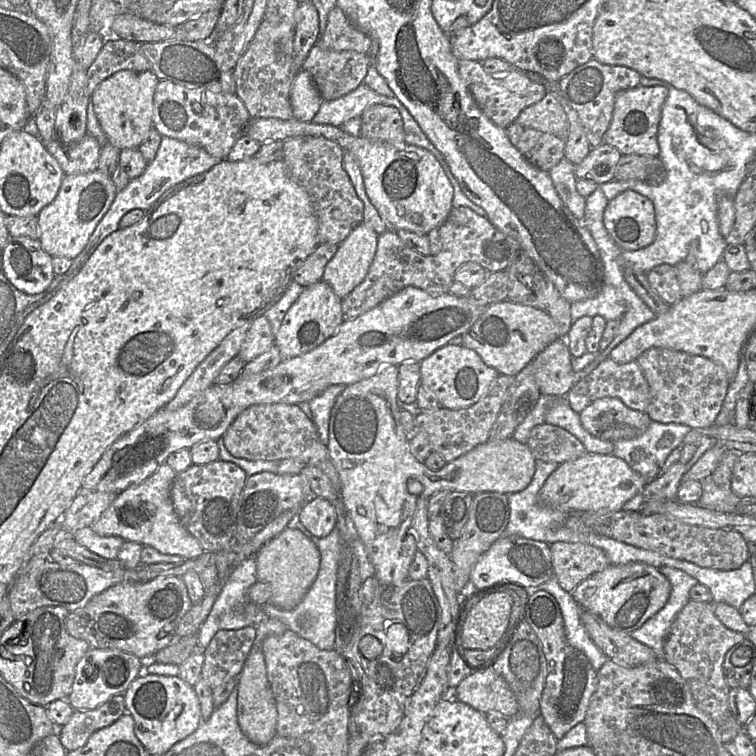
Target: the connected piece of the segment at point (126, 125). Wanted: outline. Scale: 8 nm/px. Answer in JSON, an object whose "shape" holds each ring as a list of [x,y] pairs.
{"shape":[[[122,70],[101,82],[91,95],[94,112],[108,141],[119,149],[138,148],[153,126],[154,93],[159,79],[153,71]]]}

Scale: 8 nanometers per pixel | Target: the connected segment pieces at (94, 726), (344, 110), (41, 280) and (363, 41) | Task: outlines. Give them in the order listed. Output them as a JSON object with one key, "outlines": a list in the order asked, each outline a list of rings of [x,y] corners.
{"outlines":[[[[123,694],[114,695],[96,709],[74,711],[68,723],[58,728],[60,741],[67,752],[80,749],[94,732],[112,725],[125,712]]],[[[362,83],[352,92],[336,100],[323,100],[312,122],[340,128],[346,121],[361,117],[364,110],[374,104],[392,106],[398,110],[405,109],[396,96],[389,98],[380,95]]],[[[10,237],[3,252],[3,274],[20,291],[29,294],[44,292],[55,276],[52,266],[53,257],[43,250],[38,239],[29,237]]],[[[334,7],[328,14],[327,25],[315,45],[334,51],[355,51],[367,54],[370,51],[372,39],[356,28],[345,13]]]]}

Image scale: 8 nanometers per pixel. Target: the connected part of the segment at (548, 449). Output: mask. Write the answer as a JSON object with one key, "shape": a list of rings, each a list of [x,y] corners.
{"shape":[[[547,423],[532,428],[527,445],[536,460],[558,464],[587,453],[578,438],[560,426]]]}

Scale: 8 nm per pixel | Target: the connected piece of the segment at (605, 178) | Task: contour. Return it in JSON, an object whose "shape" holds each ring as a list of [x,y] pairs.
{"shape":[[[607,143],[592,148],[584,160],[575,165],[577,179],[589,179],[598,185],[614,180],[621,155],[616,147]]]}

